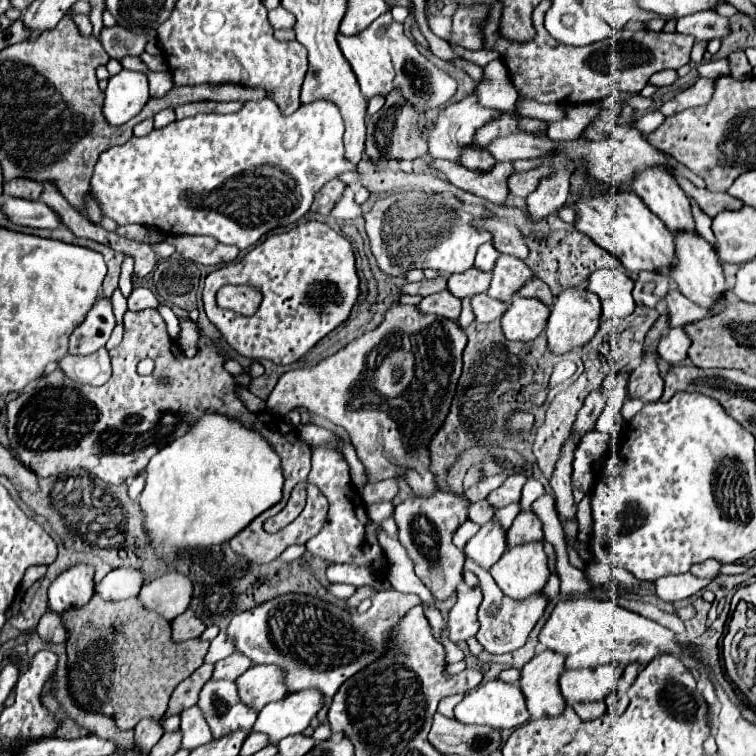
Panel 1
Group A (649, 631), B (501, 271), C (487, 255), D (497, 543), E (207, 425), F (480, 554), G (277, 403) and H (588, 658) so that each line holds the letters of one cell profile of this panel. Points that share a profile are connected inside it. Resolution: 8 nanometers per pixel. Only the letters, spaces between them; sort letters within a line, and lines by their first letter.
A H
B
C
D F
E
G

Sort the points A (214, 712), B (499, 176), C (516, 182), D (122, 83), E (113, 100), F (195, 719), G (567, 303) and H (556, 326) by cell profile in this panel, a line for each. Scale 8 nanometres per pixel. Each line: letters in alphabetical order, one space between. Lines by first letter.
A
B
C
D E
F
G H

